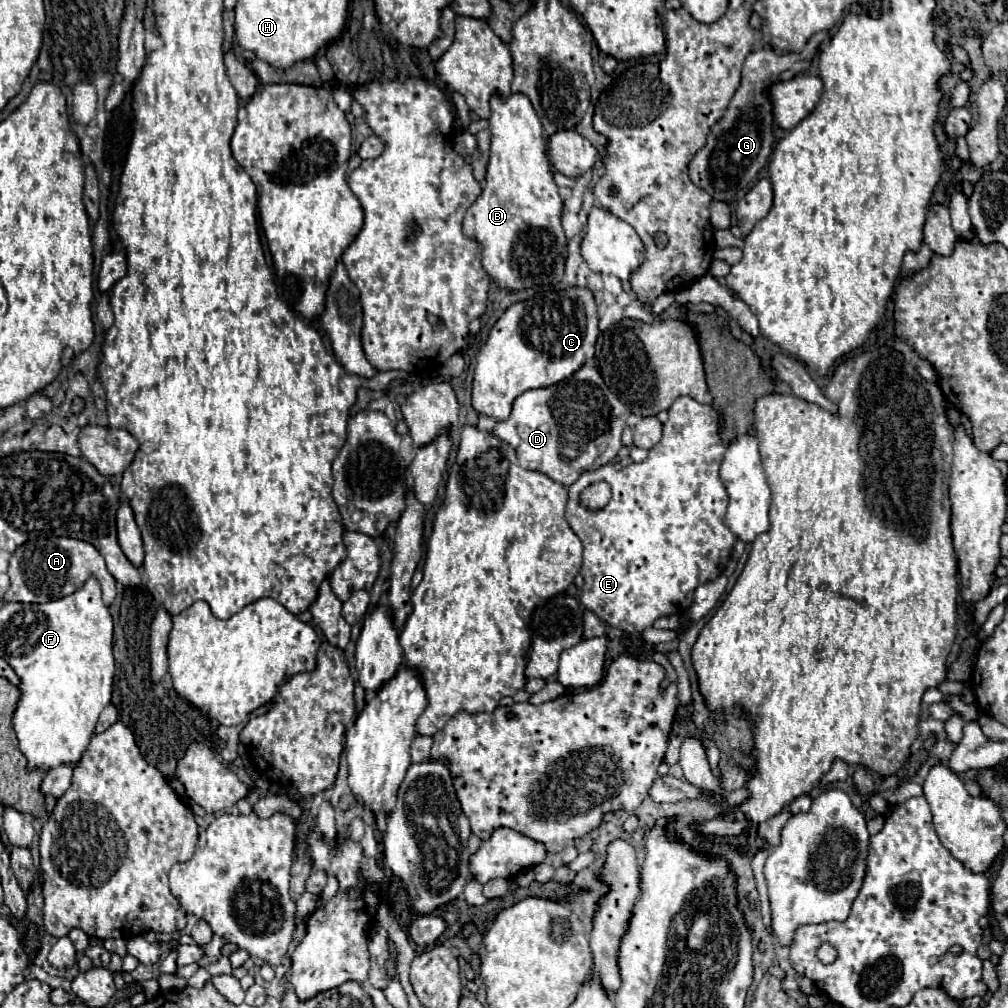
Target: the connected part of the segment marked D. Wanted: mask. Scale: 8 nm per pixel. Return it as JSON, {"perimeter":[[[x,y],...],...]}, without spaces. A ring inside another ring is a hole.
{"perimeter":[[[584,364],[576,374],[554,386],[520,394],[514,400],[510,418],[498,422],[494,434],[516,450],[520,466],[570,486],[584,470],[590,472],[614,462],[622,448],[620,436],[626,418],[626,406],[610,392],[600,372],[594,366]]]}

